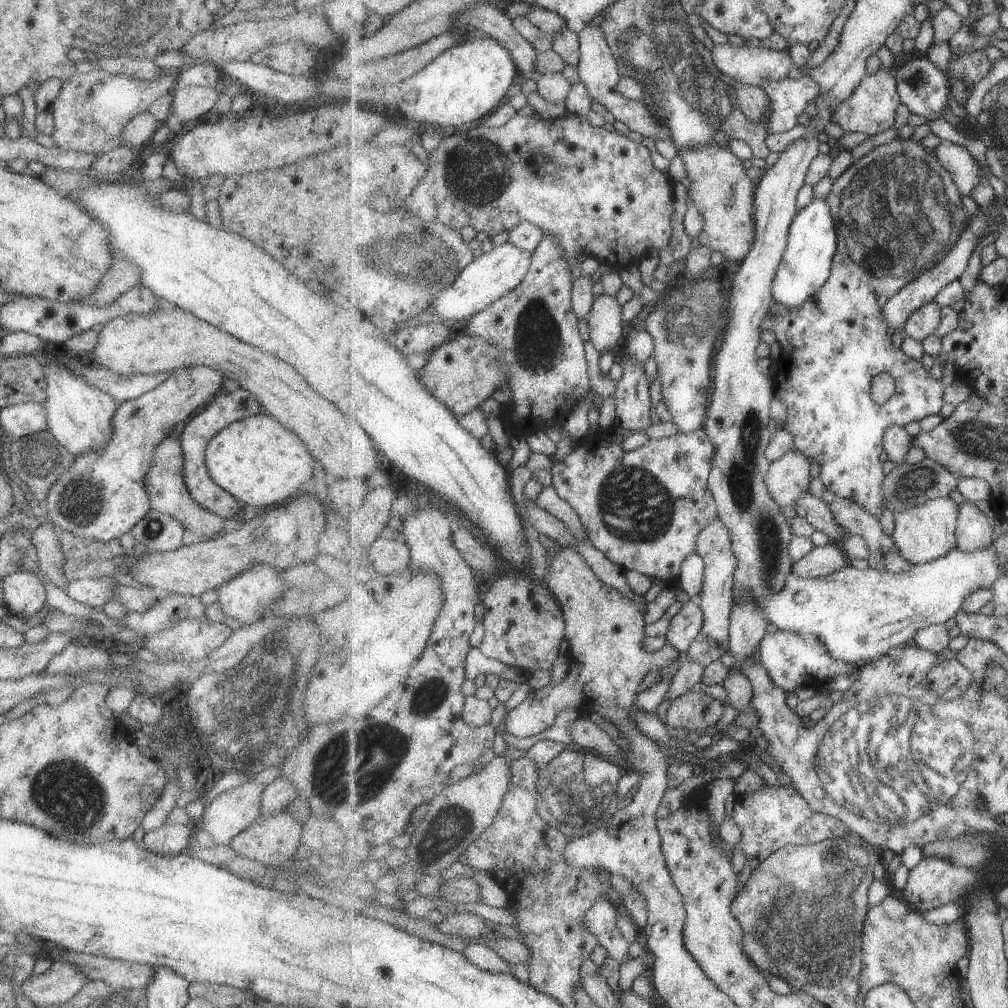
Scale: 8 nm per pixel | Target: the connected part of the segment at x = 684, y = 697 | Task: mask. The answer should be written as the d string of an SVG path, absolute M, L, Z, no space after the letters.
M689 691L673 699L666 712L665 724L683 727L698 733L706 732L723 718L726 704L708 696L703 691Z

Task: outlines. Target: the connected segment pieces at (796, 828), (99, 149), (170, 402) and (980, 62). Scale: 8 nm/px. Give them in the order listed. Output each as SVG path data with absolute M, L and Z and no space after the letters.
M793 784L779 787L765 785L740 796L734 817L744 832L736 847L744 852L745 864L752 871L784 846L812 845L830 838L844 837L850 831L850 826L840 818L816 811Z
M96 65L94 69L86 73L73 73L61 83L57 96L49 104L48 108L54 122L52 138L56 148L62 151L81 151L87 154L95 153L100 155L122 144L122 130L125 123L130 118L147 111L147 108L154 100L157 100L165 92L171 93L176 87L177 72L179 70L163 68L161 70L163 72L152 81L140 81L125 75L111 74L99 69Z
M181 367L172 371L171 376L159 386L139 398L121 401L111 417L112 435L107 439L106 445L102 449L86 450L78 454L49 487L43 510L51 524L76 537L101 542L118 539L121 534L130 530L150 509L144 476L149 470L153 449L165 437L169 437L176 423L183 422L195 408L209 403L216 394L222 392L223 379L225 378L220 372L209 367Z
M977 49L963 56L954 55L950 64L953 80L961 78L965 84L973 84L972 88L975 88L993 68L994 62L985 56L983 49Z

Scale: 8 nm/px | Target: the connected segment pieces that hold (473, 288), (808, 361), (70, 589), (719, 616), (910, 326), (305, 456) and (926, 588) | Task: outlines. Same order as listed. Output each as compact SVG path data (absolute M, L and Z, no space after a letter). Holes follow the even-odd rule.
M511 241L494 246L490 251L474 258L450 287L435 295L428 317L435 314L443 317L444 322L469 321L472 316L484 311L502 296L517 288L530 269L533 257L534 253L530 250L514 245Z
M894 138L890 143L879 144L876 148L869 151L857 163L853 163L839 178L833 182L827 200L833 208L834 217L837 219L838 227L838 252L834 256L834 265L832 273L826 284L818 290L817 294L809 297L807 302L800 307L791 308L784 304L775 302L766 314L765 321L762 322L761 330L767 332L771 330L781 346L780 365L777 366L774 380L776 382L776 394L781 397L788 406L788 417L785 420L785 429L795 435L795 448L806 449L809 457L813 457L821 466L819 478L824 486L830 490L836 497L843 497L854 500L866 511L869 511L874 517L879 518L887 505L882 493L883 483L886 480L883 474L883 436L885 430L890 426L905 426L909 422L921 422L925 417L936 417L941 408L943 408L944 394L946 392L946 383L942 379L935 378L929 369L923 366L923 362L911 359L901 347L893 344L893 338L889 332L890 326L885 318L883 309L885 305L894 297L906 284L914 281L918 276L931 270L938 262L941 262L950 250L955 246L962 232L966 228L968 212L961 205L961 191L958 184L954 181L954 176L945 168L944 164L937 158L933 151L925 150L919 141L906 142L908 140ZM881 373L889 373L897 381L897 390L895 394L885 404L875 404L871 398L873 378Z
M107 576L94 579L79 579L68 583L65 592L71 600L99 610L112 598L111 583L117 582Z
M721 518L715 519L699 534L698 553L706 564L704 587L698 597L705 620L701 632L684 656L689 656L706 667L713 661L718 661L721 656L725 656L725 652L730 652L730 616L734 606L734 574L738 569L738 558L735 556L731 531Z
M935 300L921 306L908 319L905 328L906 334L921 341L929 334L934 334L943 318L942 306Z
M265 412L232 422L214 434L205 445L204 463L209 478L236 498L241 505L261 506L268 509L288 501L301 490L318 483L312 471L315 460L307 452L303 441Z
M994 544L972 553L957 546L945 556L922 565L912 564L911 569L900 573L880 571L871 566L859 570L850 564L833 574L819 578L807 578L792 570L781 592L756 599L756 603L761 605L769 622L776 628L801 634L813 646L821 642L833 658L863 667L870 661L889 654L898 646L915 643L914 638L923 627L955 618L973 591L991 589L1002 573L998 558Z

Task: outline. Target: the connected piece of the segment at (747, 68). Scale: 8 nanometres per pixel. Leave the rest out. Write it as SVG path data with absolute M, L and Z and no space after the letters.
M731 42L715 44L712 48L718 69L737 81L760 85L765 79L787 79L795 66L790 51L771 50L766 47L739 47Z

